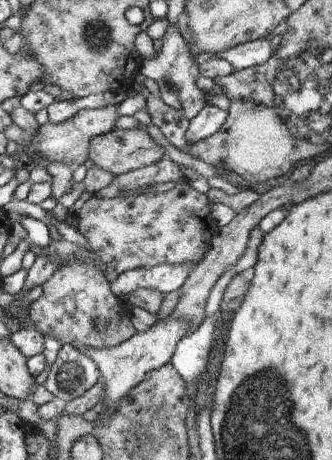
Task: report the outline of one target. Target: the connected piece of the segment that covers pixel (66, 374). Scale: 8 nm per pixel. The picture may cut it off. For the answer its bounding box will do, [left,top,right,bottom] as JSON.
[43,344,100,404]

